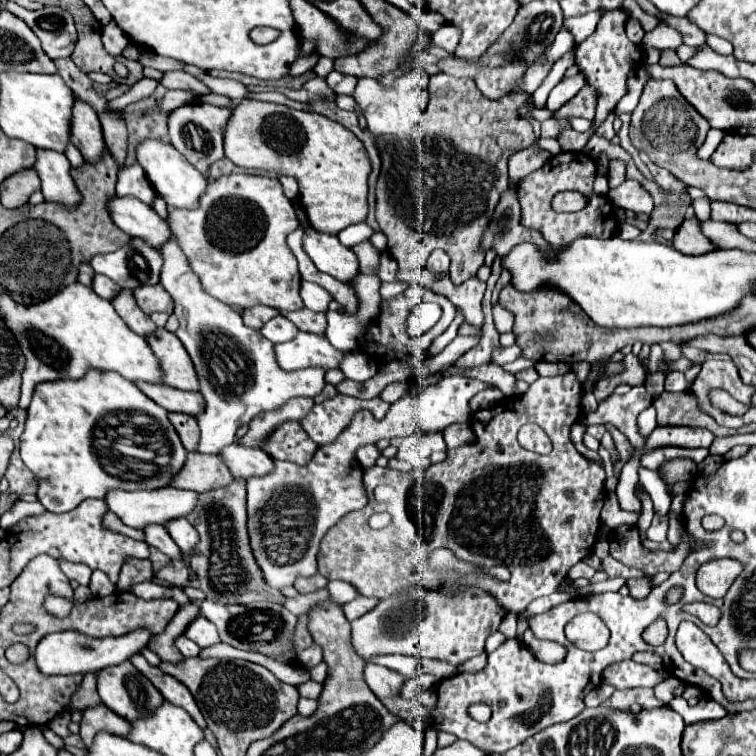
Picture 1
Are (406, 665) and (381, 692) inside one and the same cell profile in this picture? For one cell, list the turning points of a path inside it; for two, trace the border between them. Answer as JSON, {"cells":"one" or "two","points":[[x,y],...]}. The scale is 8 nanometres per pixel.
{"cells":"two","points":[[367,663],[382,665],[391,668],[392,670],[395,670],[396,672],[403,674],[404,676],[406,676],[406,678]]}

